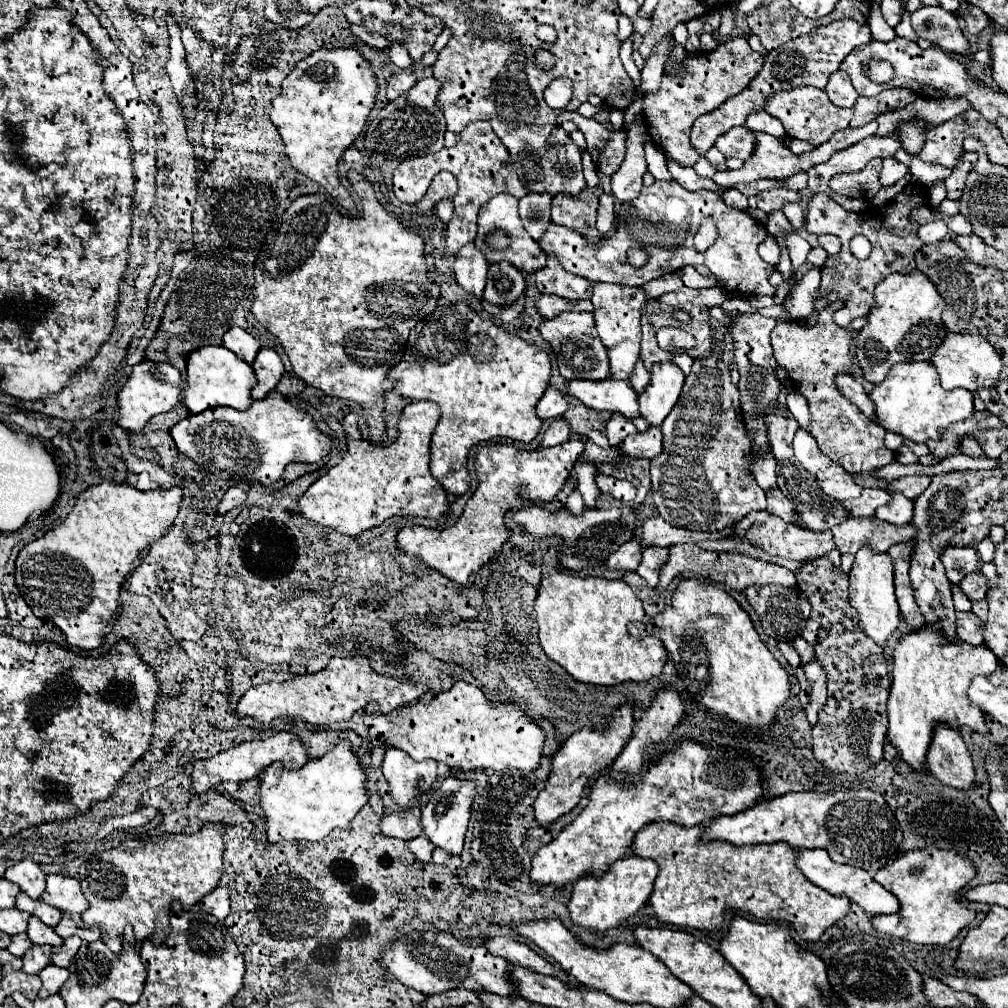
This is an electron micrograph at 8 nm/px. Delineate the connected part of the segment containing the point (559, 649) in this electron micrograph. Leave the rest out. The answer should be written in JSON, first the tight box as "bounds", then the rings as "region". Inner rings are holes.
{"bounds":[534,554,668,687],"region":[[[545,554],[542,561],[542,583],[538,589],[536,603],[534,603],[534,613],[536,613],[536,623],[538,623],[538,641],[544,647],[544,653],[552,661],[564,667],[568,675],[572,675],[576,681],[602,685],[602,687],[614,687],[624,681],[646,683],[652,677],[660,677],[662,667],[666,665],[668,657],[660,655],[660,659],[654,659],[648,653],[648,649],[640,645],[638,639],[628,635],[628,629],[626,629],[628,623],[644,621],[642,601],[634,595],[630,585],[626,585],[624,581],[608,581],[600,577],[574,577],[574,575],[560,573],[555,567],[557,559],[554,554]]]}

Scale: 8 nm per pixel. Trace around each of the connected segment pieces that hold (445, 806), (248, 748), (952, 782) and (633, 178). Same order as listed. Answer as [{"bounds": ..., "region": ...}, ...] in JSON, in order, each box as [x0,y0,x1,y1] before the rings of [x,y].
[{"bounds":[422,777,476,855],"region":[[[448,777],[442,781],[442,785],[432,793],[430,801],[426,803],[426,807],[422,809],[422,829],[424,835],[428,837],[428,841],[434,847],[444,849],[450,855],[460,855],[462,853],[462,845],[464,845],[464,835],[468,829],[468,821],[470,821],[470,809],[472,809],[472,799],[476,795],[474,789],[474,781],[468,779],[454,779]]]},{"bounds":[192,731,308,795],"region":[[[286,731],[274,733],[268,739],[240,743],[236,747],[230,747],[228,751],[220,751],[218,755],[214,755],[210,759],[196,761],[194,773],[192,773],[192,793],[196,793],[196,795],[206,793],[208,789],[212,789],[214,785],[224,783],[224,781],[238,781],[240,783],[240,781],[254,779],[264,767],[268,767],[272,763],[280,763],[284,769],[300,769],[306,761],[308,761],[308,753],[296,735],[286,733]]]},{"bounds":[926,727,976,791],"region":[[[936,727],[936,737],[932,737],[932,749],[928,749],[926,765],[930,773],[948,787],[960,791],[972,791],[976,787],[972,757],[956,729]]]},{"bounds":[612,121,648,203],"region":[[[636,121],[626,127],[626,131],[632,131],[632,139],[628,141],[628,155],[620,165],[620,171],[612,175],[612,193],[622,203],[632,201],[640,195],[642,175],[648,171],[644,159],[644,147],[640,147],[640,135],[636,135],[636,127],[640,127],[640,123],[642,121]]]}]

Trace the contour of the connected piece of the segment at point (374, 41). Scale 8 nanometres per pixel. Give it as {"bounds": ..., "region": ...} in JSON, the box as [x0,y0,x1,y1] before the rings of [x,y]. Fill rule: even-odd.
{"bounds":[350,25,388,49],"region":[[[352,25],[350,29],[352,29],[352,33],[354,33],[356,37],[360,37],[360,39],[362,39],[366,45],[370,45],[370,47],[376,47],[376,49],[384,49],[384,47],[388,47],[388,41],[386,41],[382,35],[372,33],[372,31],[368,31],[366,27]]]}

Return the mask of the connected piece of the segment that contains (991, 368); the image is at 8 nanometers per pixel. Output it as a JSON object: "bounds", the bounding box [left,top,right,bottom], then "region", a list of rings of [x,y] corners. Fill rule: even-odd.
{"bounds":[932,335,1002,391],"region":[[[948,335],[936,349],[936,355],[932,355],[932,363],[940,373],[940,383],[944,389],[962,387],[968,391],[978,391],[982,387],[996,387],[1000,383],[1002,359],[980,335]]]}

